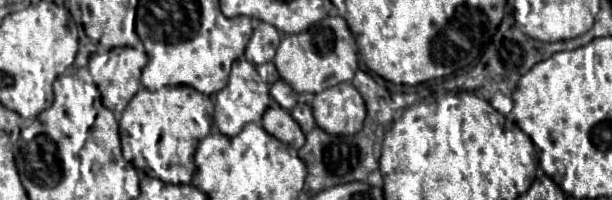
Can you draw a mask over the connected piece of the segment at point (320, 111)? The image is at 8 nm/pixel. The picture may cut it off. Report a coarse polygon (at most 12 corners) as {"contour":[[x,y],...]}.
{"contour":[[353,84],[315,94],[313,116],[327,134],[363,128],[365,104]]}

